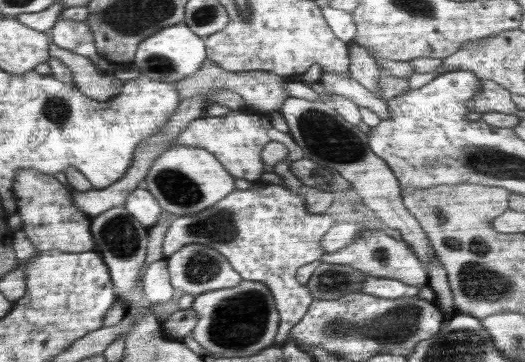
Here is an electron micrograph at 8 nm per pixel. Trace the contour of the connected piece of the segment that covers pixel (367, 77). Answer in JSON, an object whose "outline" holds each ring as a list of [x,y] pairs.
{"outline":[[[350,43],[348,48],[350,57],[350,76],[355,78],[359,84],[367,90],[375,93],[381,98],[381,88],[379,88],[379,70],[376,60],[364,48]]]}

